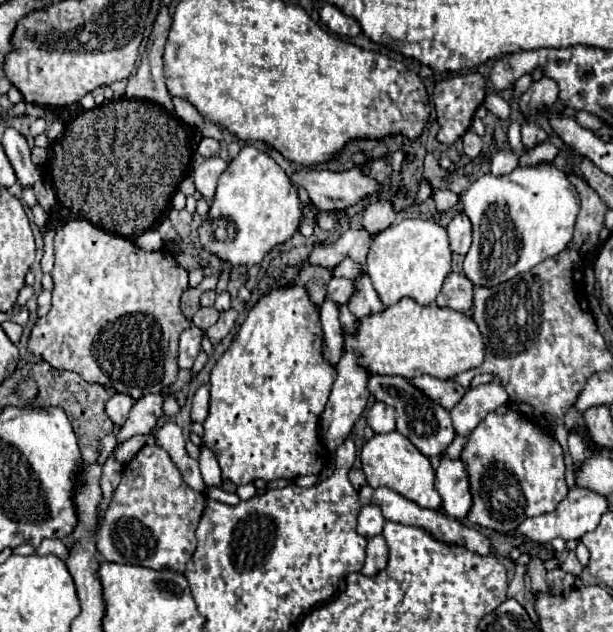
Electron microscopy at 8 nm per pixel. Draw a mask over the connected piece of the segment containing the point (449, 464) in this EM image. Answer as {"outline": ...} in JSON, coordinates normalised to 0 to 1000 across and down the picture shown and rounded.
{"outline":[[[729,718],[719,722],[719,734],[710,753],[710,772],[719,782],[723,807],[732,816],[746,823],[762,820],[772,801],[772,788],[768,788],[768,772],[765,772],[762,737],[752,725],[739,728]]]}

